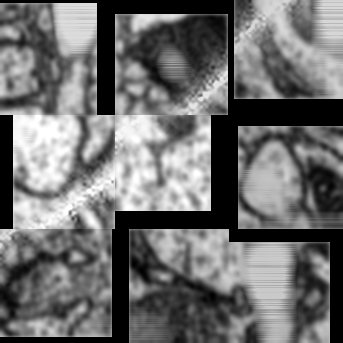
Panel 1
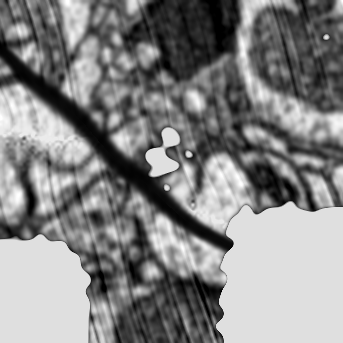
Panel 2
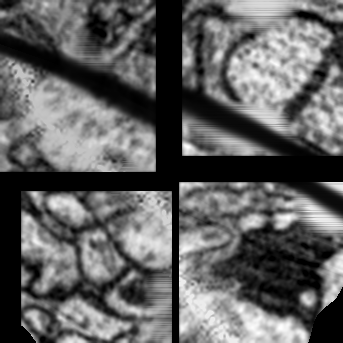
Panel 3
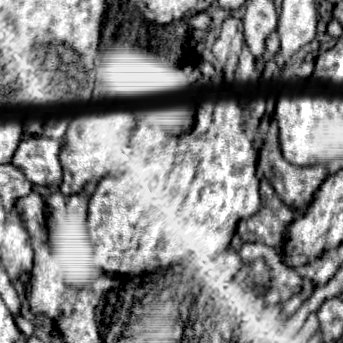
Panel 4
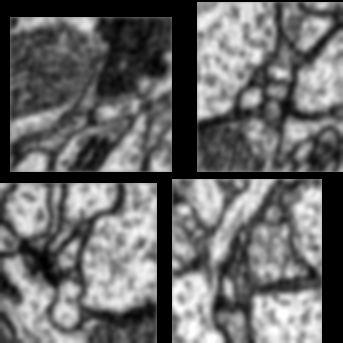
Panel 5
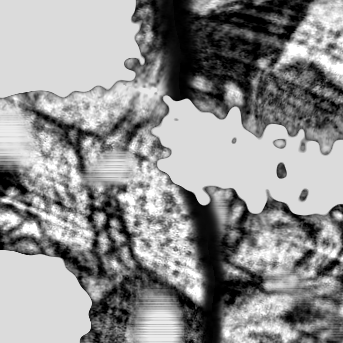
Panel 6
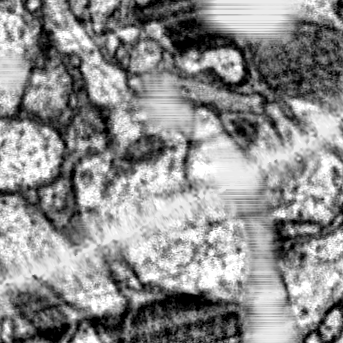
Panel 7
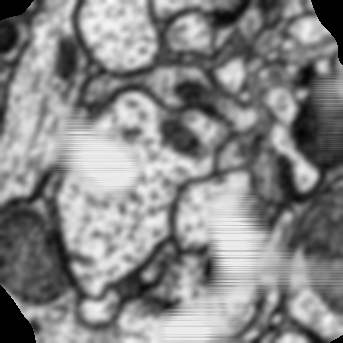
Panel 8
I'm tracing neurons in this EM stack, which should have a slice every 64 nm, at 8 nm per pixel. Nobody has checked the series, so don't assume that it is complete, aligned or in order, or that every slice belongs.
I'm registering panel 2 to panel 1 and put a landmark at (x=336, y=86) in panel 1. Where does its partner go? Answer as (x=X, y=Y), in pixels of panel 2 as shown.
(x=297, y=123)

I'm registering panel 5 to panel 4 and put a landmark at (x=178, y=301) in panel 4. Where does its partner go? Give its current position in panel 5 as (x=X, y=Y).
(x=210, y=158)

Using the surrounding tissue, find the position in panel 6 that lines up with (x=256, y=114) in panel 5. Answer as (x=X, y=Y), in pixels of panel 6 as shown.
(x=110, y=252)

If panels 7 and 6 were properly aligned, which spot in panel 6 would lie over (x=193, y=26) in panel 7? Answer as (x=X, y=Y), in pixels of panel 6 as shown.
(x=205, y=47)

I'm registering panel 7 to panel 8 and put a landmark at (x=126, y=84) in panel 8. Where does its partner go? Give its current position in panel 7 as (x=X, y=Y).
(x=65, y=175)

